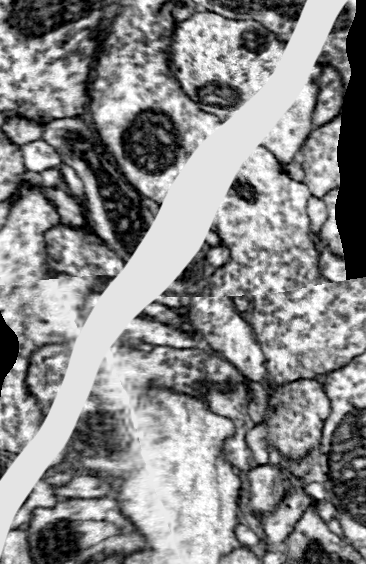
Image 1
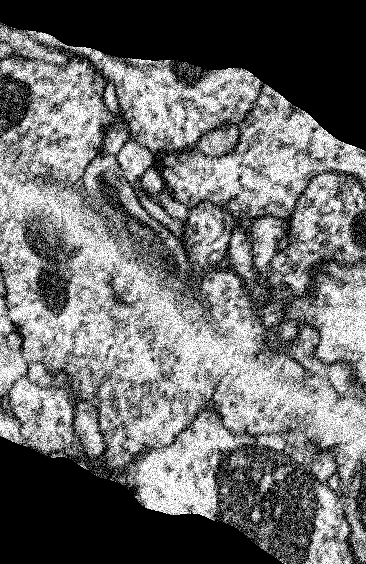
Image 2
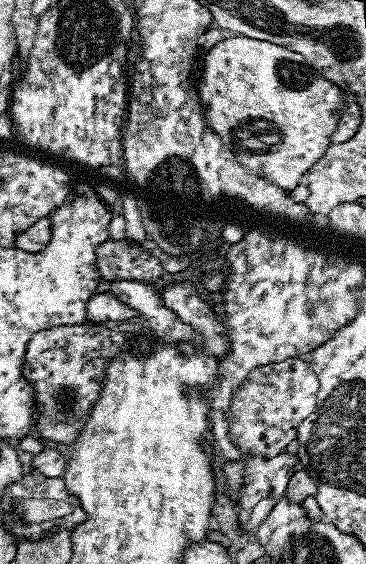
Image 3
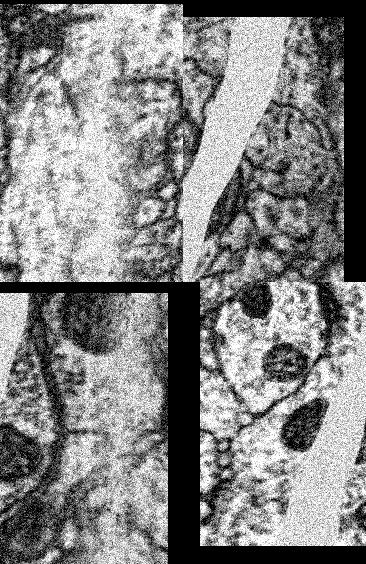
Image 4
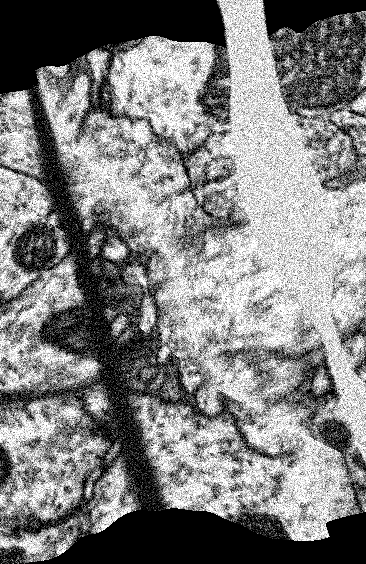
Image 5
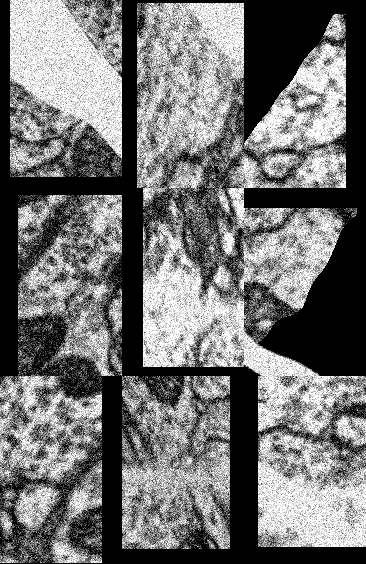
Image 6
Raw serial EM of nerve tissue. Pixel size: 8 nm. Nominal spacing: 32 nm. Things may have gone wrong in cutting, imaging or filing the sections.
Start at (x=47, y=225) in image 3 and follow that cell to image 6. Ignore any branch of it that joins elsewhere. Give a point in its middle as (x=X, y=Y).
(x=283, y=165)

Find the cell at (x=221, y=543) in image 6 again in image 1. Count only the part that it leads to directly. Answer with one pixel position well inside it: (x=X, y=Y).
(x=331, y=267)

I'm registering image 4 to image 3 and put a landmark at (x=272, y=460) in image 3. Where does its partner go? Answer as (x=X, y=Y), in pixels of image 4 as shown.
(x=277, y=197)

